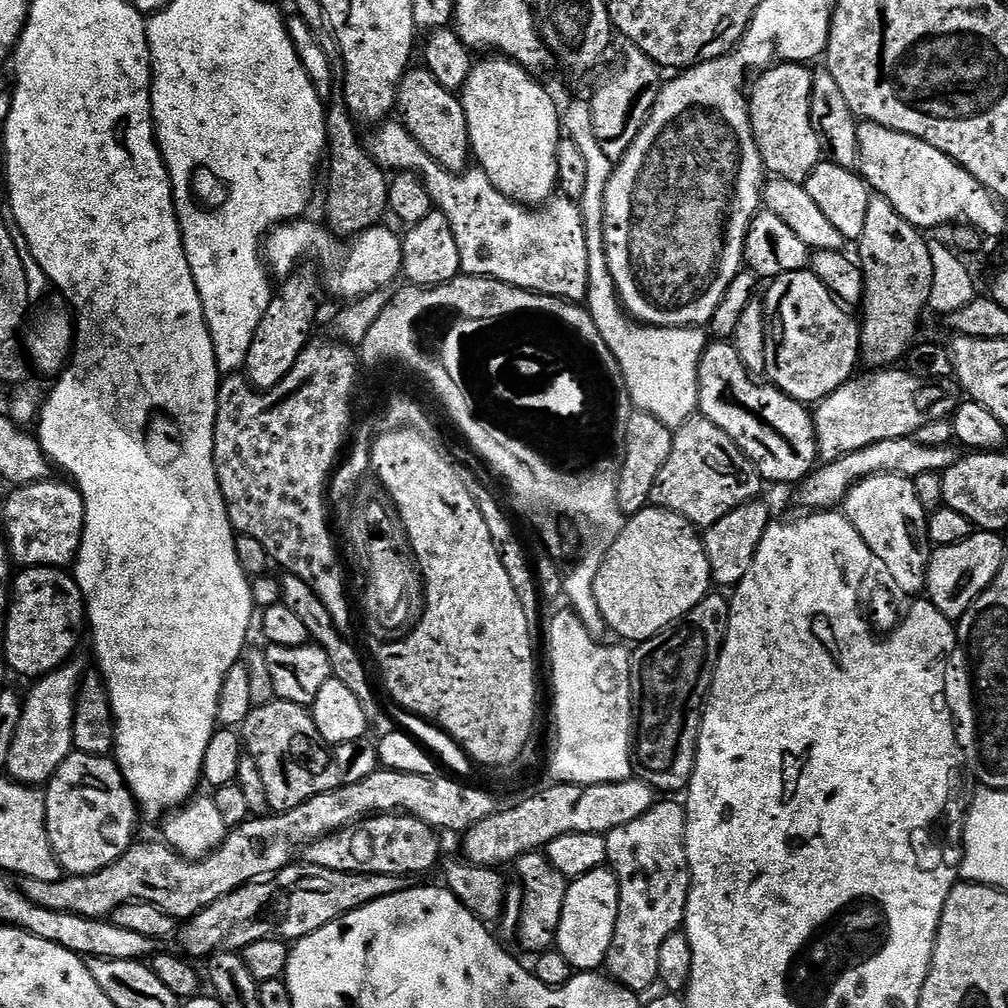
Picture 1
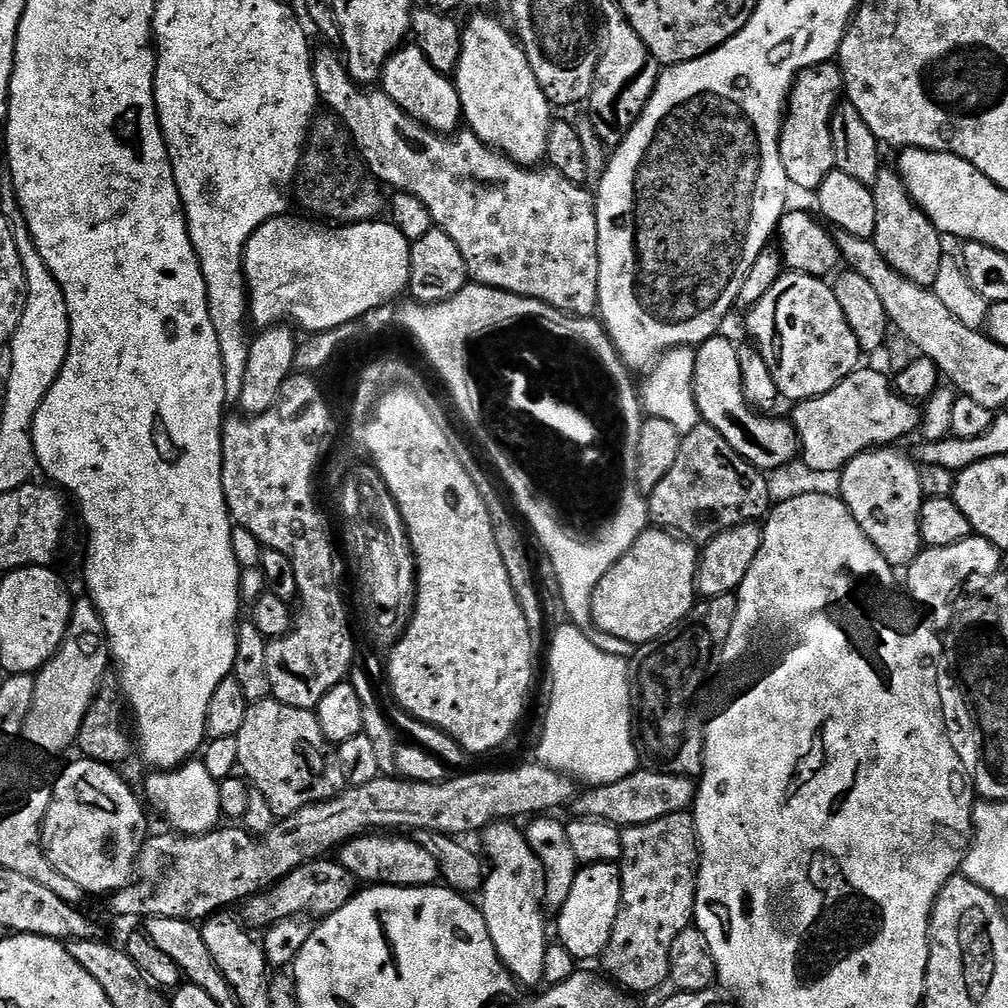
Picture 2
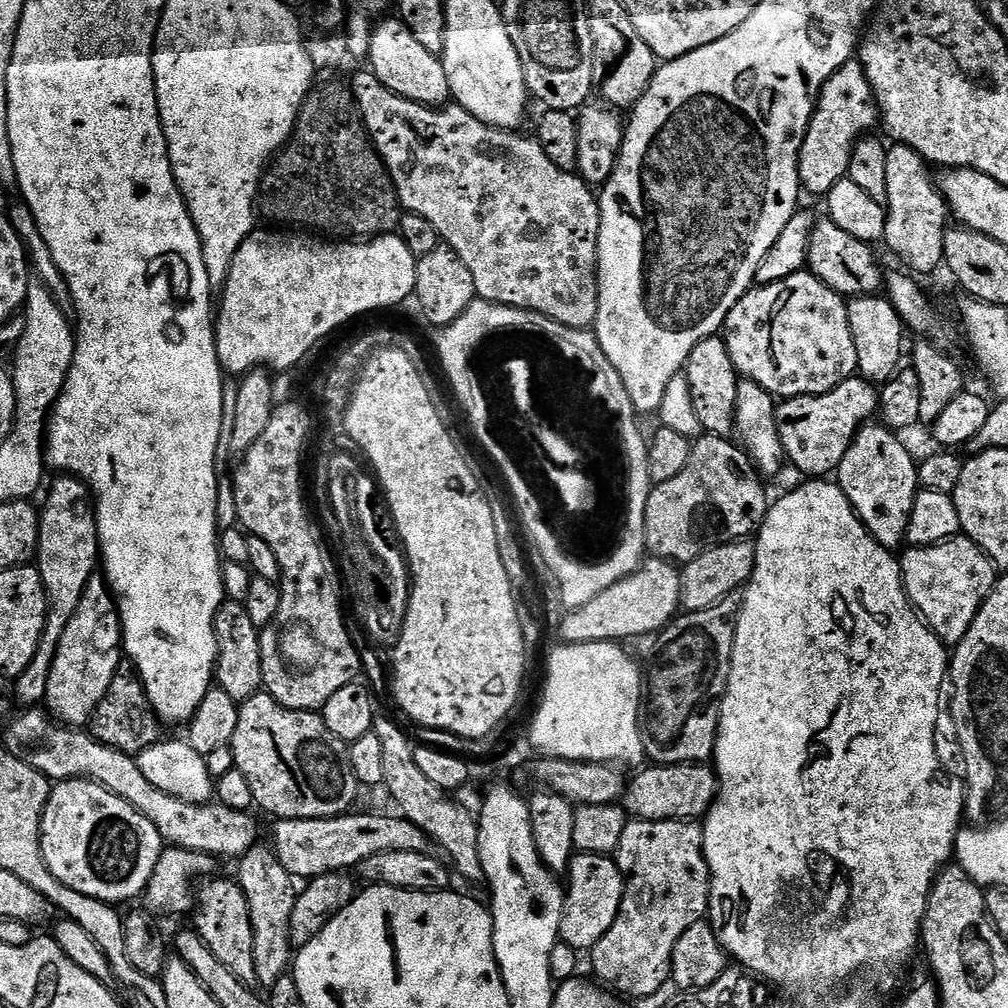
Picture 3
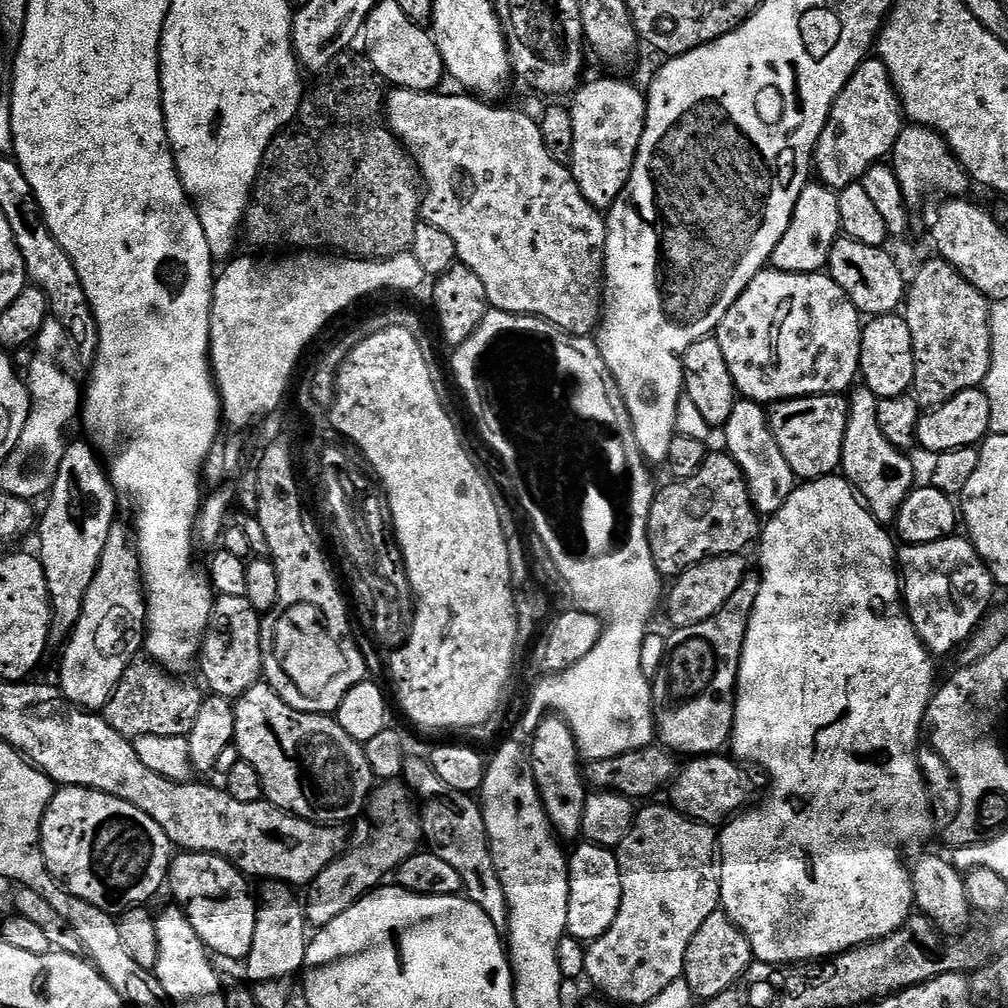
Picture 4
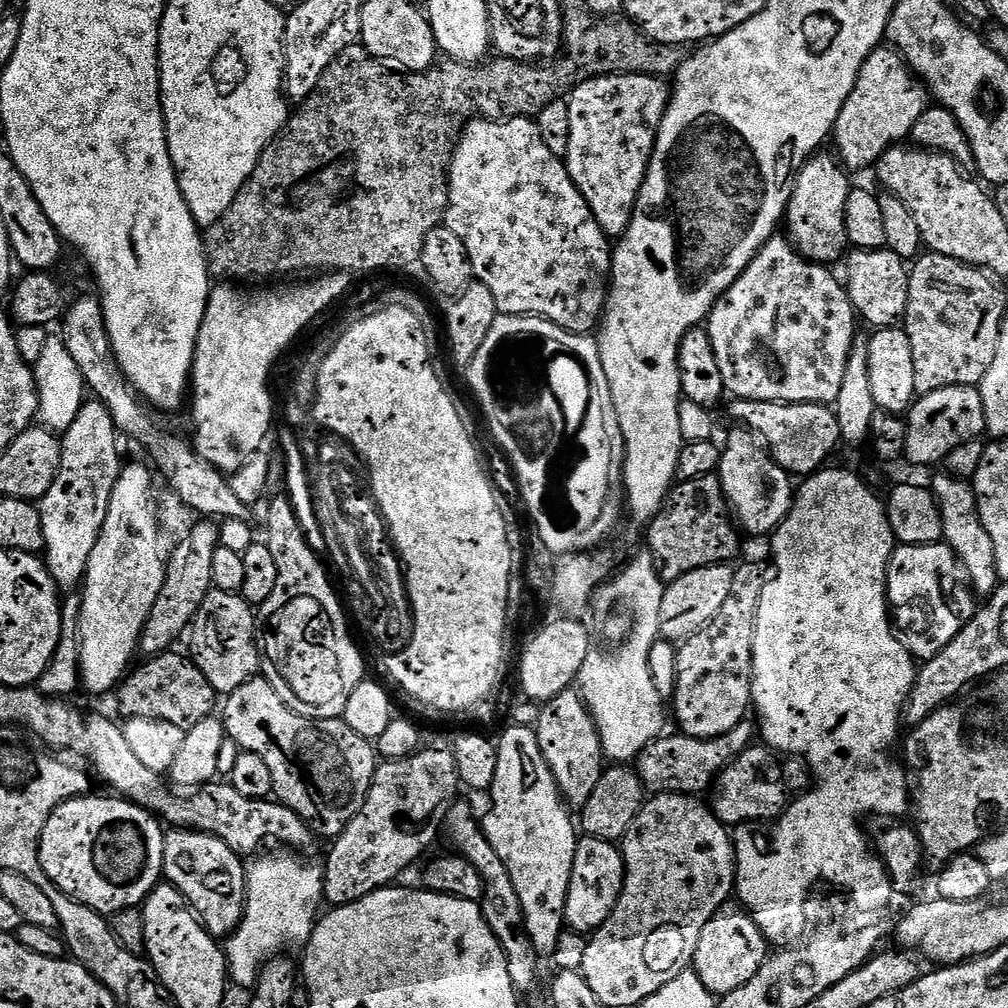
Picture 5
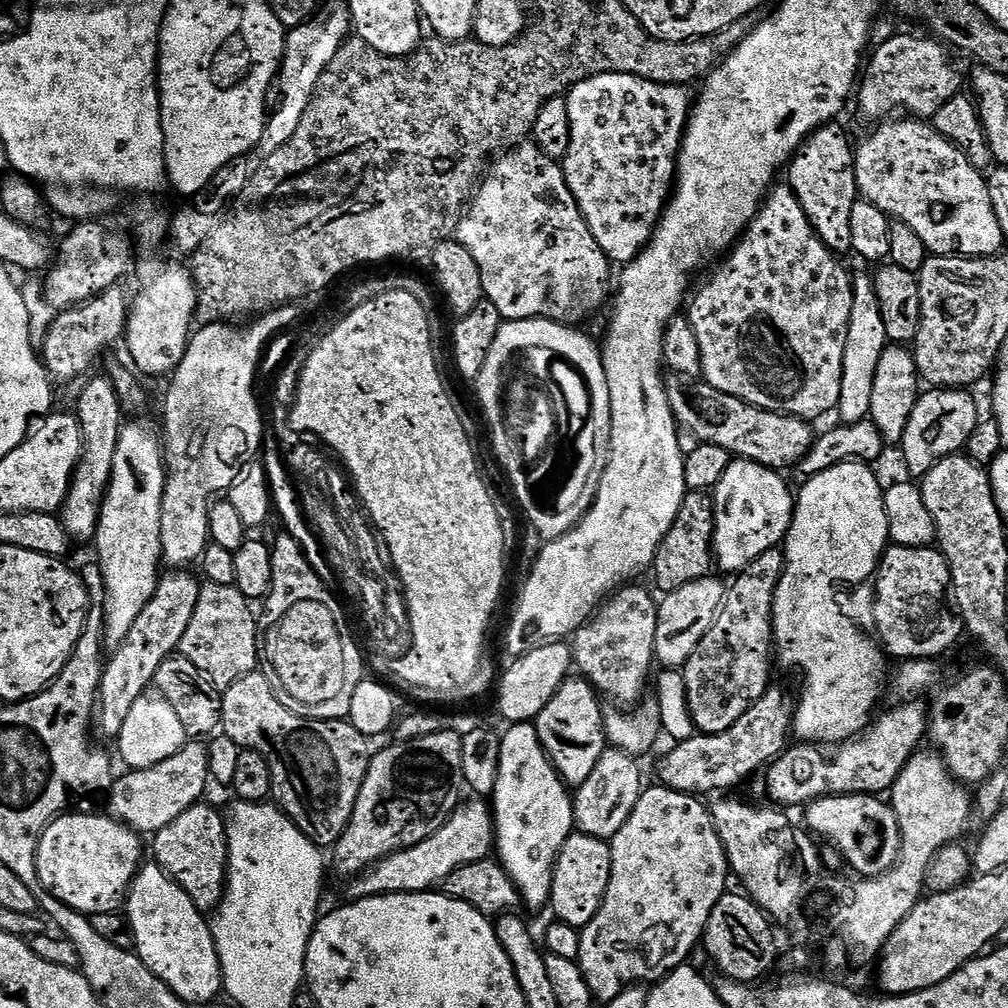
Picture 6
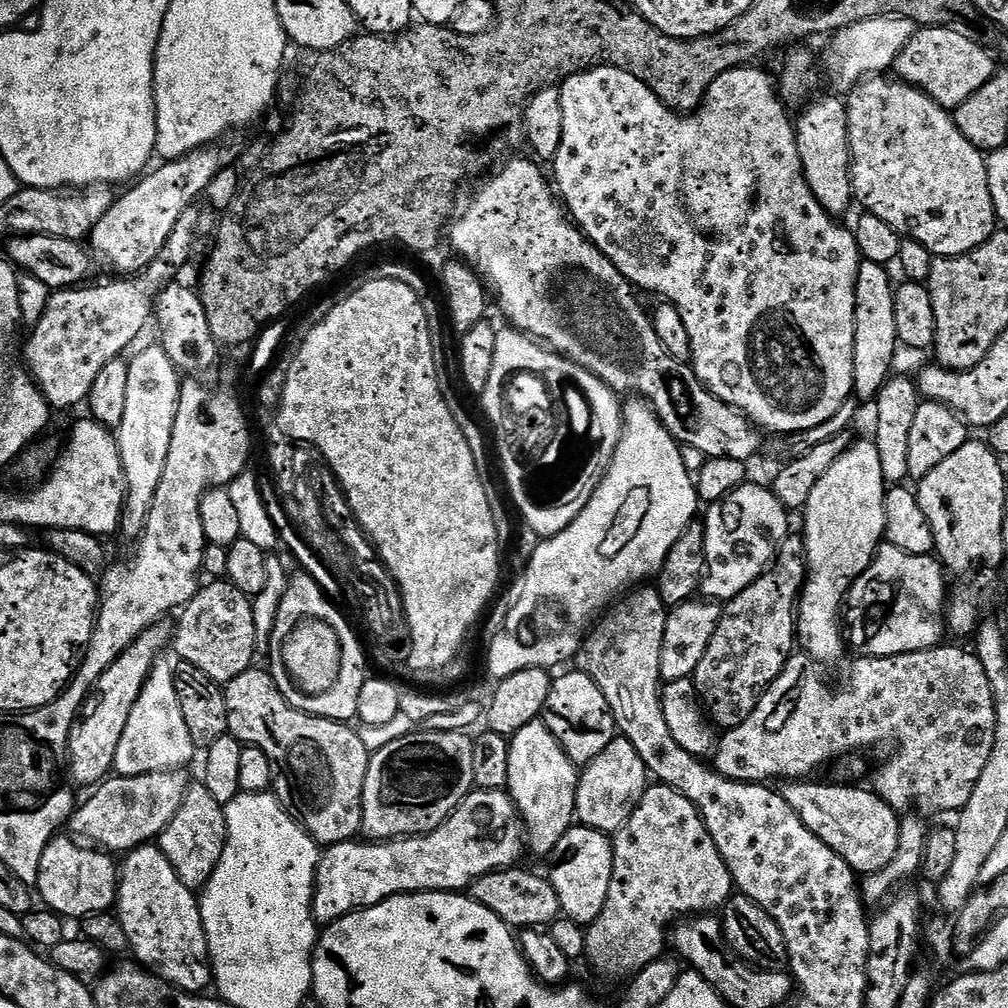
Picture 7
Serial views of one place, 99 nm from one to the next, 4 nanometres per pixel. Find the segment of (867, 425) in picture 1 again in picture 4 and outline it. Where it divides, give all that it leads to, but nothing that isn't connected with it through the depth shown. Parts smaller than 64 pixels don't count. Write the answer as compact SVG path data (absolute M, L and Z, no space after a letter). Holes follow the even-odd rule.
M840 394L799 396L793 400L777 400L767 409L772 437L782 450L782 458L801 481L821 480L840 468L844 431L848 421L848 400Z

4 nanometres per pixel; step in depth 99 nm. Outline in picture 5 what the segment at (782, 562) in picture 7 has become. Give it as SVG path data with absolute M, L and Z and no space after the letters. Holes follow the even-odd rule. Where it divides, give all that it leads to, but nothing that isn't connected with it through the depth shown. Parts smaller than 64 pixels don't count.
M758 565L737 567L722 610L698 634L676 648L676 689L670 708L676 711L677 729L683 735L713 740L745 723L744 715L752 708L754 626L765 583L766 575Z

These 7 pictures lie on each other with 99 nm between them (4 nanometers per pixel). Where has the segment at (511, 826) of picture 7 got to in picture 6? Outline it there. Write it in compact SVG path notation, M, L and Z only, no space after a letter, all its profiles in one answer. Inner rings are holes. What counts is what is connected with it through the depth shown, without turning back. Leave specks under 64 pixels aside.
M480 798L461 803L460 807L448 817L447 822L430 838L396 852L373 864L367 872L361 872L351 881L348 888L352 900L364 900L368 896L389 896L395 892L430 892L443 885L450 874L470 862L487 860L493 855L496 842L496 822L494 813Z

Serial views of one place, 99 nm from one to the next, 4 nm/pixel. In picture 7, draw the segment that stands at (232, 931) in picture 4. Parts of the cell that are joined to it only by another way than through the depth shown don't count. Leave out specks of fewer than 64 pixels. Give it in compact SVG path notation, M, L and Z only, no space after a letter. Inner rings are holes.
M189 783L182 806L178 806L178 814L174 814L174 818L158 837L158 847L164 851L170 866L174 866L178 878L187 888L203 889L214 874L227 841L228 827L224 805L213 798L204 783Z

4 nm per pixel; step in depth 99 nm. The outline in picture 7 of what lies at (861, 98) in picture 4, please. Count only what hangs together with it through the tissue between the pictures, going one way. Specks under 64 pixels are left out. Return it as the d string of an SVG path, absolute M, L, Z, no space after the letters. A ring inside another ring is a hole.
M917 27L914 38L906 42L894 65L895 75L899 79L920 88L934 98L934 102L949 110L962 106L974 90L982 90L982 86L986 86L997 71L997 57L979 39L958 34L958 30L949 28Z

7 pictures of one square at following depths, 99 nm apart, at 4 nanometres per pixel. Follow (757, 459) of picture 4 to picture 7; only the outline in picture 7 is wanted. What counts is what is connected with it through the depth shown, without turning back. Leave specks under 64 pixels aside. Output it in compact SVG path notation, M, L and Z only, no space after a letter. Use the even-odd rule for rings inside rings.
M745 482L726 498L707 505L708 517L702 520L706 534L706 571L700 592L713 602L733 600L771 565L777 548L790 534L789 509L778 502L771 487Z

